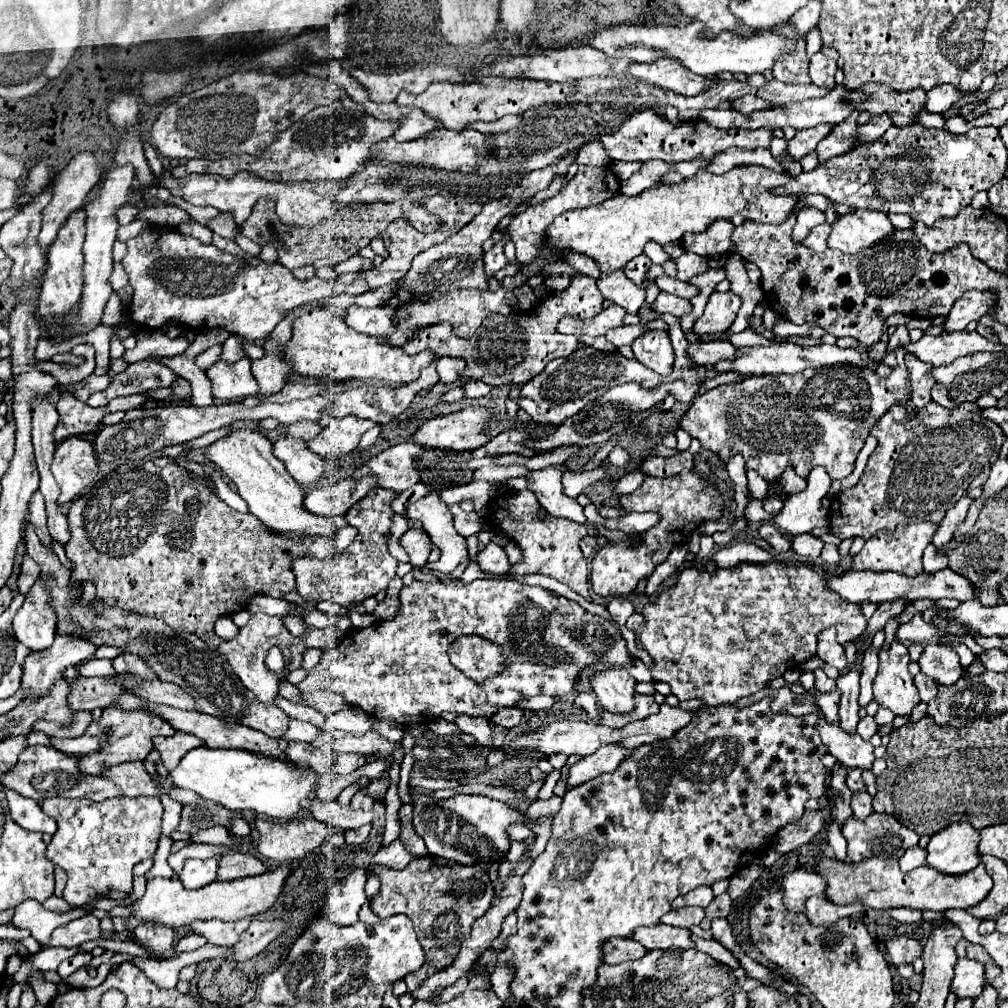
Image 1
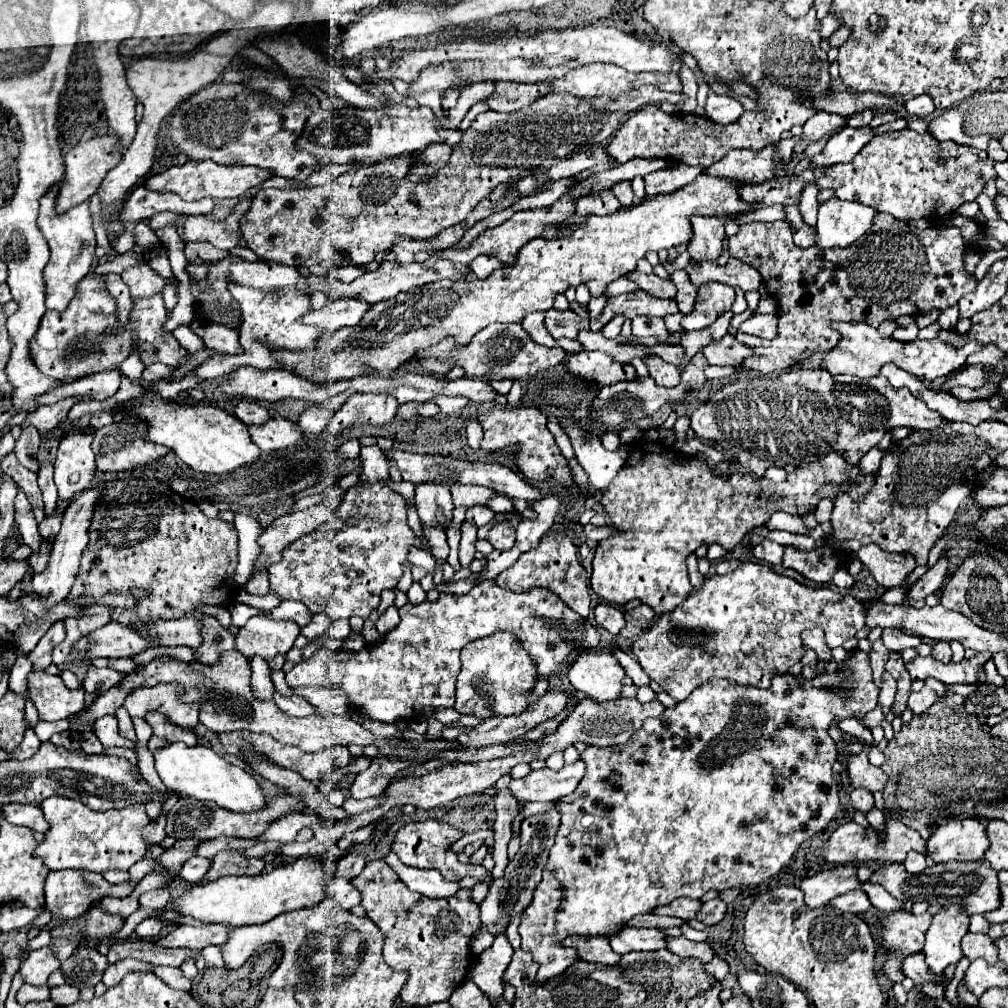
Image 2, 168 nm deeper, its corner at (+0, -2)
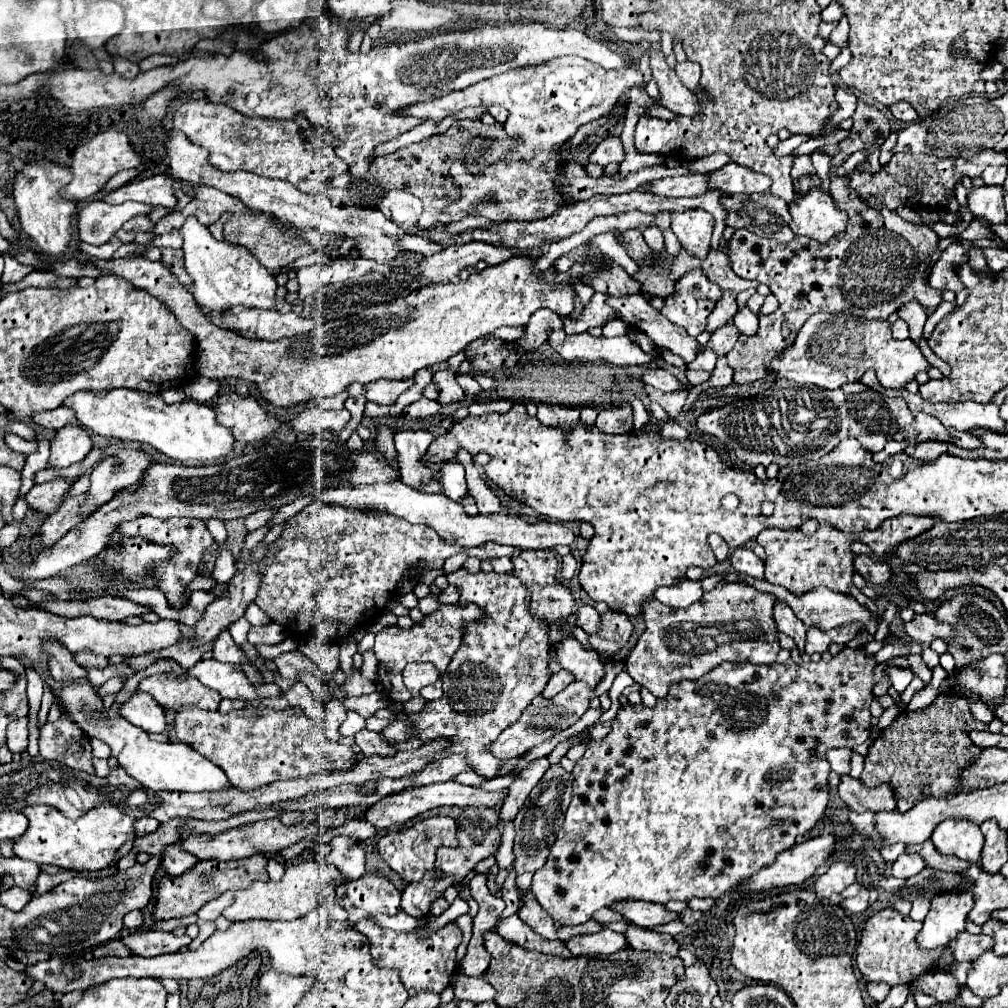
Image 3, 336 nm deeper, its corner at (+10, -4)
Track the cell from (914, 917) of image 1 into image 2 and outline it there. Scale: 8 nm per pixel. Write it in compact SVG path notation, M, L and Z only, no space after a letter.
M863 884L863 890L867 892L871 904L873 904L877 910L881 910L881 912L891 914L891 912L895 912L895 910L905 910L905 904L899 902L899 900L895 900L895 898L893 898L891 894L887 894L881 886Z

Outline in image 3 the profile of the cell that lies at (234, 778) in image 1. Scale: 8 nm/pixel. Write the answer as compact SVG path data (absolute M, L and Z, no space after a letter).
M75 682L59 688L59 692L53 696L53 704L57 704L61 712L67 714L83 730L83 734L105 742L111 748L111 756L117 758L119 766L125 768L125 772L131 778L135 778L149 790L219 792L229 788L225 772L221 772L221 768L217 768L213 762L201 756L195 748L189 748L187 744L181 744L181 742L167 742L167 744L155 742L149 738L147 732L141 732L141 728L129 724L117 712L107 710L103 706L101 696L89 682Z

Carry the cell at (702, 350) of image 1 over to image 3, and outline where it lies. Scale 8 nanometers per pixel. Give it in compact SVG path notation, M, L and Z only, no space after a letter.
M551 330L547 344L565 360L605 360L613 366L645 366L653 360L629 338L595 338L591 334L565 334L563 330Z

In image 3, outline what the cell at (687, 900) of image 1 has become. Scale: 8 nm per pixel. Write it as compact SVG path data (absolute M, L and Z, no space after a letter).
M621 900L621 902L613 902L609 908L617 914L621 914L627 922L631 922L635 926L643 926L643 928L677 920L675 912L669 912L669 910L665 910L663 904L653 904L653 902Z

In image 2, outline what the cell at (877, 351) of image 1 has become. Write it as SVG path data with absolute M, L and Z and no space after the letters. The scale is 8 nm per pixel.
M839 322L839 324L835 324L835 330L839 330L839 334L841 334L841 342L837 348L833 348L823 358L823 368L827 368L831 374L851 374L851 376L857 376L861 380L877 376L881 366L887 362L893 362L897 368L903 368L903 370L915 374L919 380L935 380L939 376L949 374L951 370L957 370L959 366L965 364L969 354L979 352L983 348L977 340L971 340L957 350L955 350L955 346L945 344L937 338L935 340L899 342L893 338L881 338L881 334L867 324Z

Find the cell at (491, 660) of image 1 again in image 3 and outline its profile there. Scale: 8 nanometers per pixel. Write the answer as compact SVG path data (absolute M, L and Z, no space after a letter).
M463 568L447 576L449 584L457 586L459 590L459 604L477 604L479 610L483 612L481 622L469 622L463 630L463 642L459 650L453 654L445 676L443 676L443 696L439 700L433 700L425 704L425 708L419 714L409 714L407 722L411 724L411 732L415 738L421 740L421 744L433 742L433 740L447 740L449 746L433 756L429 762L439 762L451 754L465 754L469 768L479 774L485 780L491 780L499 776L499 770L503 766L501 760L497 760L491 752L489 746L499 738L499 734L511 726L521 712L529 706L533 698L537 698L549 678L549 626L545 620L529 614L529 590L521 584L517 576L511 574L497 574L497 572L479 572L479 574L469 574Z

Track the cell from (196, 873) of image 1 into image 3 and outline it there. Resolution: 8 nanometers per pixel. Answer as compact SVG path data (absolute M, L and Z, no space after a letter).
M169 844L163 852L161 852L161 866L167 870L167 874L171 876L179 876L183 872L187 872L189 868L193 868L193 864L197 862L197 858L189 852L185 852L181 848L181 844Z

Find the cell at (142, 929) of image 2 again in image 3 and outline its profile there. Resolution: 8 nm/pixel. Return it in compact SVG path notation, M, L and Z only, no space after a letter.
M131 910L127 912L127 916L123 918L123 924L129 928L129 930L141 930L143 926L143 916L139 910Z

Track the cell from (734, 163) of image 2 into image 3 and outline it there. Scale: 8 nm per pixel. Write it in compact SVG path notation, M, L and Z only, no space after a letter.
M689 174L689 176L675 176L675 178L661 178L653 180L649 186L651 194L657 196L699 196L707 192L709 174Z

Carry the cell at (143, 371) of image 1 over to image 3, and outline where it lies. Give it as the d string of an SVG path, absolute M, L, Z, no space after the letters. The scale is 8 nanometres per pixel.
M189 216L181 228L183 238L183 254L187 274L193 278L193 296L197 304L205 308L231 308L231 306L247 306L247 308L267 308L275 306L275 276L265 270L257 260L253 260L251 252L241 246L219 242L211 236L209 228L203 226L195 216Z

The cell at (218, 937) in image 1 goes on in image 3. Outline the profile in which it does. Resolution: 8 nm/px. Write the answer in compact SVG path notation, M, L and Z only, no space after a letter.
M133 932L121 938L121 942L133 952L141 956L161 956L169 952L177 952L185 946L191 944L191 938L185 936L175 936L173 932Z

